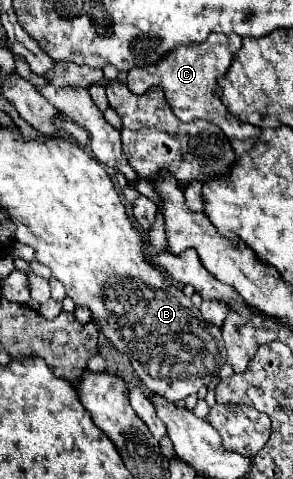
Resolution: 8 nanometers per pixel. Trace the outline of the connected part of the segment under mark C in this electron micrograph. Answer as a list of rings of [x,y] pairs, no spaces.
[[[210,34],[208,40],[204,40],[202,44],[178,46],[178,48],[170,50],[168,56],[160,58],[156,64],[144,64],[144,66],[132,68],[126,76],[128,88],[134,94],[144,94],[150,86],[160,86],[164,90],[168,106],[172,108],[172,112],[178,120],[190,122],[194,118],[202,118],[202,120],[208,120],[208,122],[220,126],[222,132],[228,136],[236,156],[242,156],[244,152],[248,152],[252,148],[252,144],[256,144],[256,140],[260,140],[260,128],[234,118],[224,108],[224,104],[220,100],[220,86],[216,84],[216,78],[228,70],[232,56],[240,50],[240,44],[242,44],[240,36]]]

